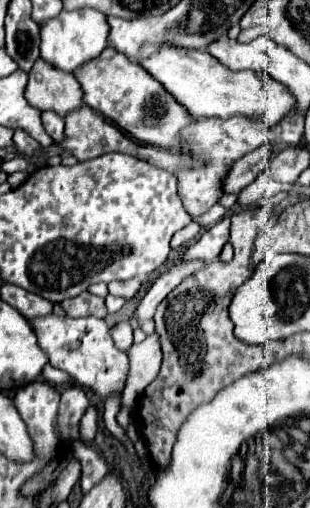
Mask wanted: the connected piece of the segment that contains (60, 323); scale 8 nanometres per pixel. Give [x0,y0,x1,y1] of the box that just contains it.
[31,317,129,403]

